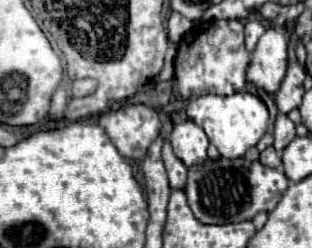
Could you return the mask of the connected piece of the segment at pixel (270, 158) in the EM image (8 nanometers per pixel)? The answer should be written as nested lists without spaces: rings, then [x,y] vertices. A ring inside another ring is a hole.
[[[267,147],[263,153],[261,153],[261,159],[259,159],[263,165],[267,167],[275,167],[275,169],[281,169],[281,155],[275,151],[275,147]]]

